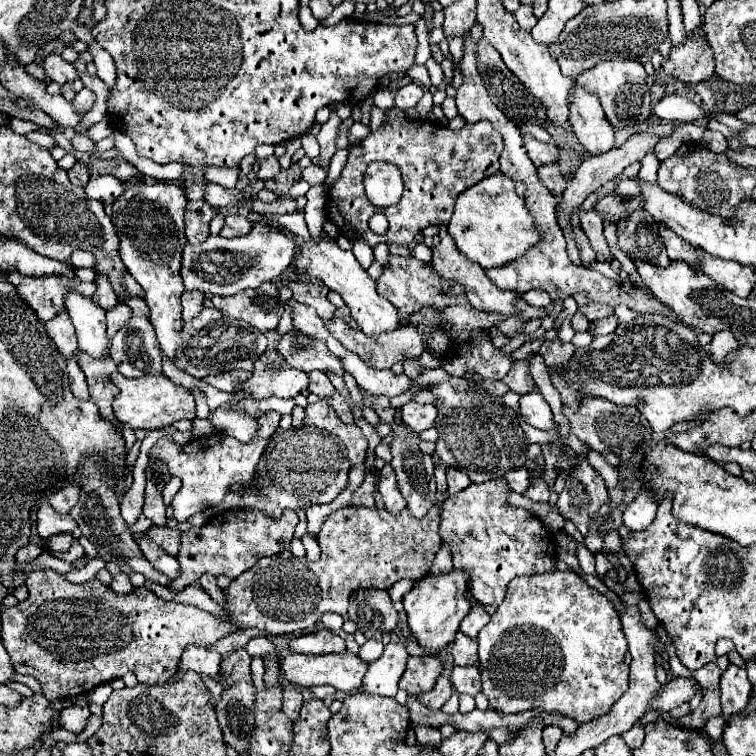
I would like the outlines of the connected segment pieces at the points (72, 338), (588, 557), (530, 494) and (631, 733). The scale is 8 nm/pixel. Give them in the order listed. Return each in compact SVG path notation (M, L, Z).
M60 312L50 322L46 322L46 332L52 338L52 342L56 344L58 352L66 360L70 360L74 356L74 352L78 350L78 342L76 342L76 334L74 334L74 328L72 328L70 316L66 312Z
M578 546L578 560L580 560L580 568L582 568L584 574L598 578L596 568L594 568L594 554L586 546Z
M538 474L538 476L534 478L534 484L528 486L528 490L524 492L524 496L530 498L532 502L548 502L548 498L550 498L550 488L548 488L548 484L544 482L542 474Z
M634 724L634 728L630 728L628 732L622 734L622 740L628 744L628 748L640 748L640 744L644 742L644 728L640 724Z

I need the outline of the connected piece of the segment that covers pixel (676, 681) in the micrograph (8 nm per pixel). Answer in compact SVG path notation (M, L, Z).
M674 676L666 686L662 686L662 692L652 700L652 706L668 712L684 702L690 702L692 696L696 696L698 692L702 694L704 690L692 676L688 676L688 678Z

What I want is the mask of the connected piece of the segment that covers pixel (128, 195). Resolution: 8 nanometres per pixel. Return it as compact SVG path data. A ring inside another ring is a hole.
M146 182L130 184L112 204L112 224L120 236L122 262L146 292L144 300L150 308L150 320L156 328L160 348L170 360L176 358L182 330L180 296L184 292L184 284L180 280L180 256L186 244L184 208L186 196L180 186Z

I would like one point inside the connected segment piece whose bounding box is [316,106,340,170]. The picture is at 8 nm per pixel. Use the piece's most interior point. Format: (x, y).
(329, 132)

